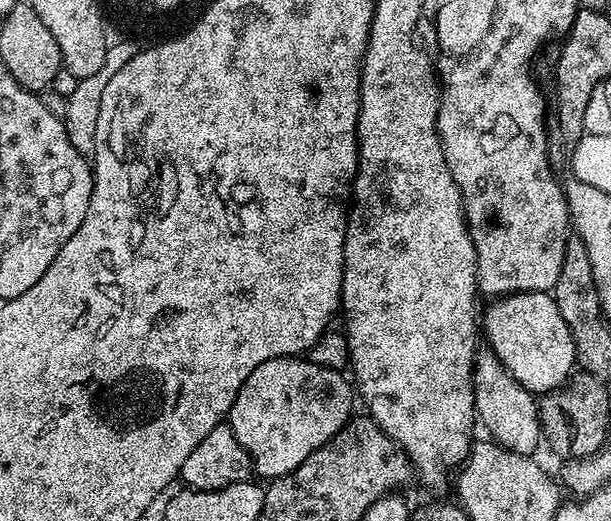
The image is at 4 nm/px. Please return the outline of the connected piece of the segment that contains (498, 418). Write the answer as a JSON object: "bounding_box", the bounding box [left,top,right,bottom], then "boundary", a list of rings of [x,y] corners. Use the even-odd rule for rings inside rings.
{"bounding_box":[474,346,543,457],"boundary":[[[482,346],[474,354],[474,410],[479,425],[486,427],[485,435],[501,447],[518,455],[533,457],[538,443],[543,443],[542,421],[538,419],[539,401],[496,358],[489,346]]]}

